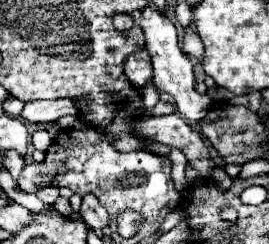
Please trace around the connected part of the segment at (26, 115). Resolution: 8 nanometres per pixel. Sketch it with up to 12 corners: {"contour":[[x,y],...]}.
{"contour":[[82,99],[26,103],[20,117],[30,123],[54,123],[78,115]]}

